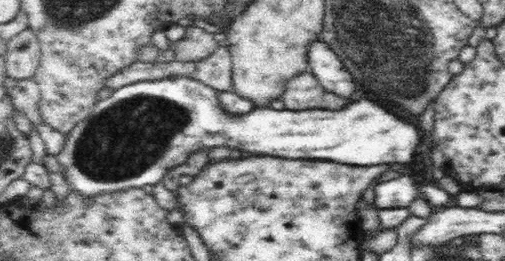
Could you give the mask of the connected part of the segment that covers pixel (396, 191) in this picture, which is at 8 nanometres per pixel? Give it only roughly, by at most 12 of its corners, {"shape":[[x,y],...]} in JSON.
{"shape":[[407,174],[377,184],[377,209],[408,207],[420,196]]}

